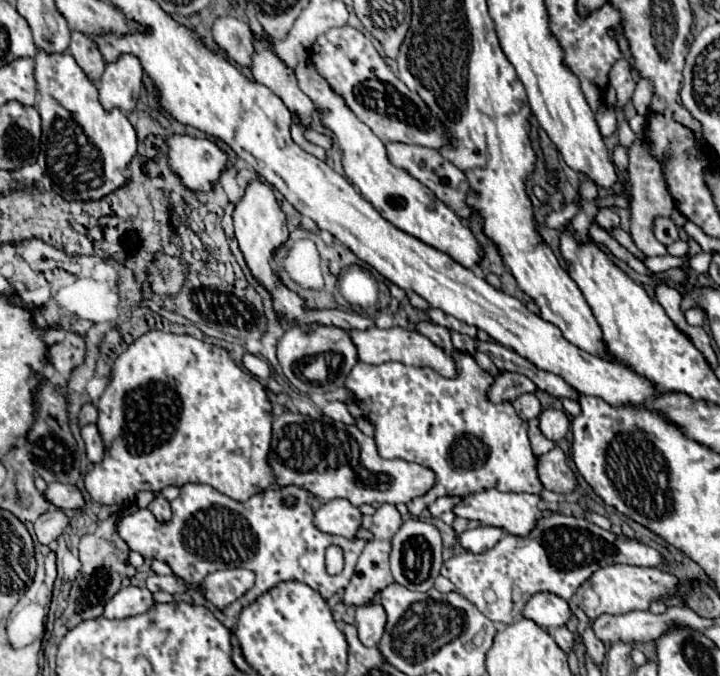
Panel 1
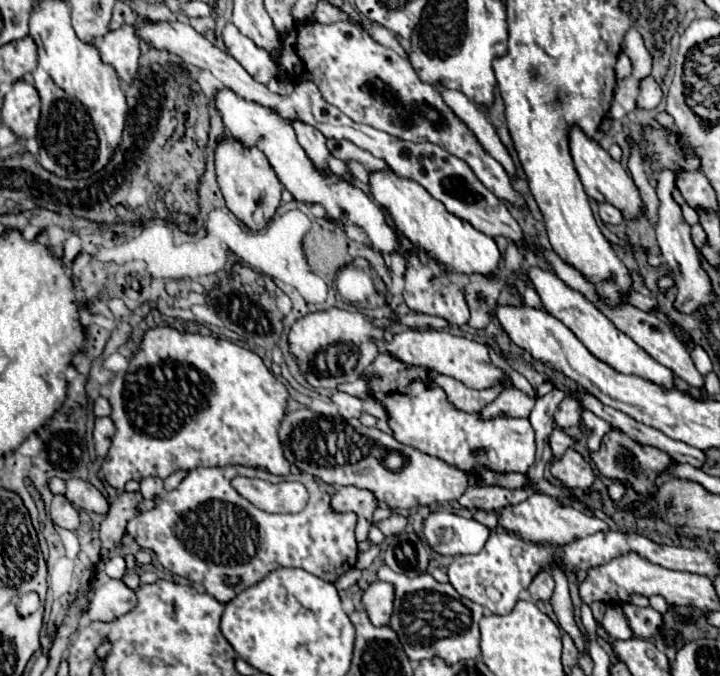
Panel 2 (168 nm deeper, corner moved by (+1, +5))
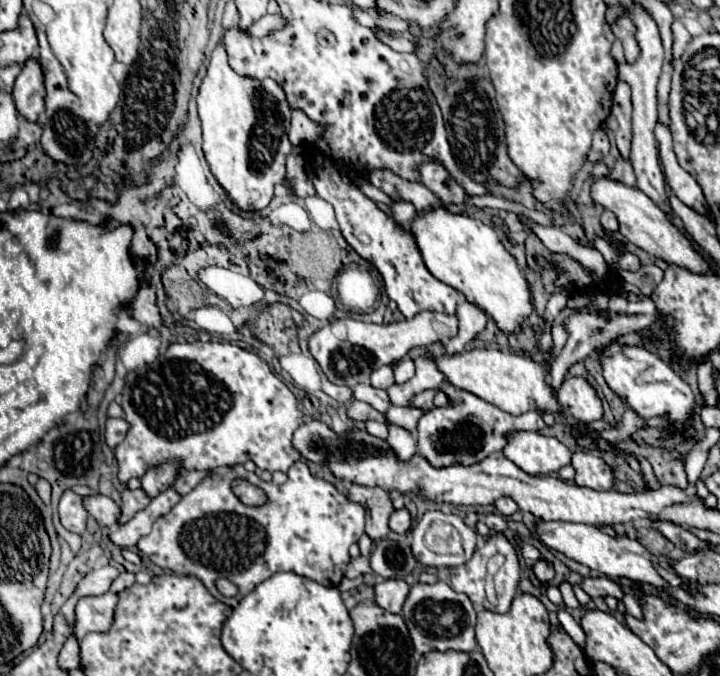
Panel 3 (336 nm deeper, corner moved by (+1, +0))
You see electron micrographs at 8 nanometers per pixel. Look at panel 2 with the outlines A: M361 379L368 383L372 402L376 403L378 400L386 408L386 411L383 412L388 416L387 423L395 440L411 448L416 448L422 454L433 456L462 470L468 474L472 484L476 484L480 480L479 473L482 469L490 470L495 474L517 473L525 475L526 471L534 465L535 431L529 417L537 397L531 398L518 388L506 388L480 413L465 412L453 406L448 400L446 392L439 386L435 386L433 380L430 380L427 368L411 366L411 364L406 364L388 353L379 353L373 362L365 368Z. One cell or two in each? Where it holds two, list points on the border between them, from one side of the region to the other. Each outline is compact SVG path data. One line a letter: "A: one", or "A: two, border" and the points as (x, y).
A: two, border (479, 413), (484, 417), (506, 414), (528, 418)

